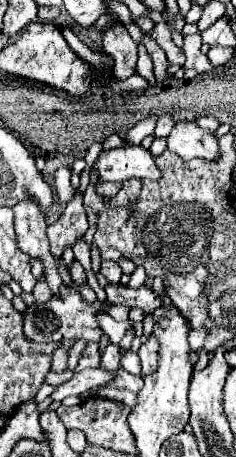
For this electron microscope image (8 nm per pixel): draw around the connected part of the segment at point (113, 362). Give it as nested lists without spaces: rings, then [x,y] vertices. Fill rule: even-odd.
[[[109,344],[103,352],[103,360],[101,360],[101,368],[105,370],[117,370],[121,364],[121,352],[117,344]]]

